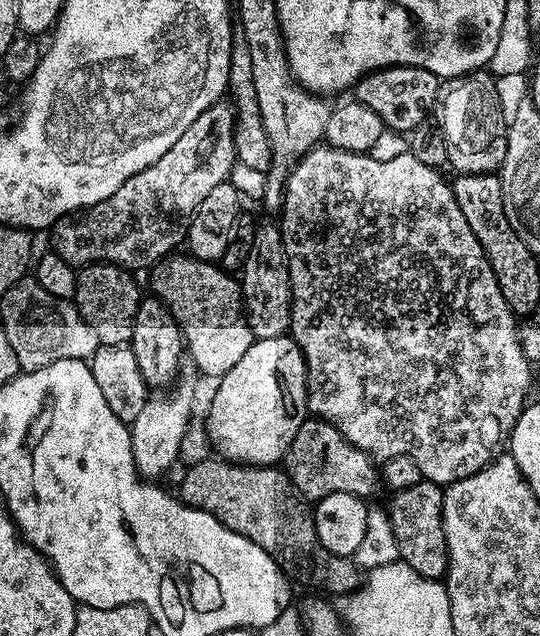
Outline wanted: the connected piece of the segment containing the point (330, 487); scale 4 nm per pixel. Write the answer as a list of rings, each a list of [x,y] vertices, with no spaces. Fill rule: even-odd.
[[[308,418],[297,430],[297,436],[287,450],[285,471],[295,491],[308,502],[325,498],[329,494],[348,492],[360,498],[367,495],[377,484],[377,464],[366,452],[357,450],[327,420]]]

